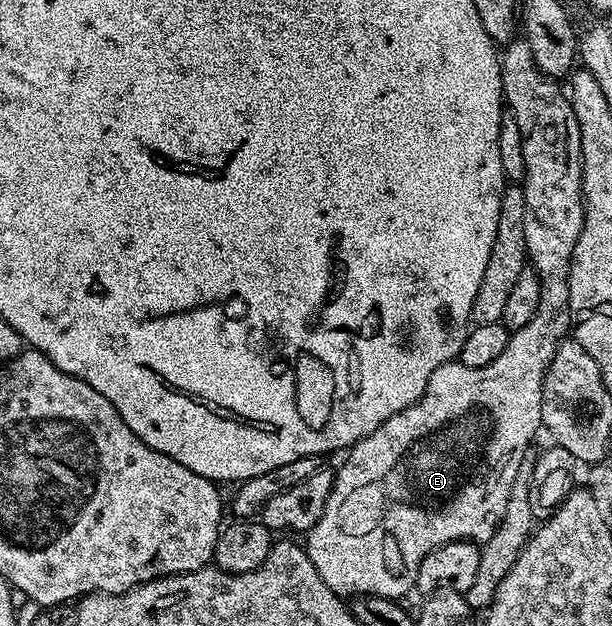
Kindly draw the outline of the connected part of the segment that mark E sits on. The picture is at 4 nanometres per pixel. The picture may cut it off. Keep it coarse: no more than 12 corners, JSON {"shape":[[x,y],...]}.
{"shape":[[500,55],[540,281],[496,361],[441,363],[345,452],[305,532],[337,595],[395,601],[488,542],[572,331],[580,125]]}

